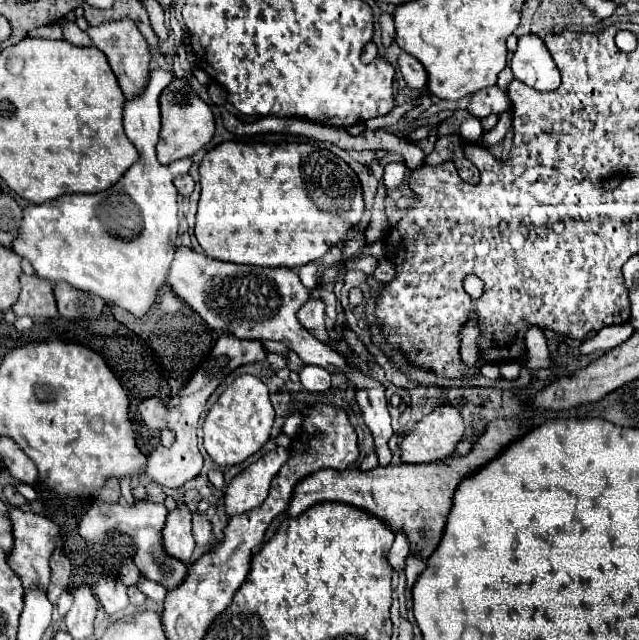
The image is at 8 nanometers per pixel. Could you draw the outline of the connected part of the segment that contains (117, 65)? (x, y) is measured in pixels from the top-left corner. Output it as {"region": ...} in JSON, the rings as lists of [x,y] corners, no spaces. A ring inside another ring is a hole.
{"region":[[[120,19],[120,21],[102,23],[102,25],[90,27],[88,35],[90,35],[94,47],[98,47],[106,55],[114,75],[118,77],[118,83],[120,83],[126,99],[136,99],[138,95],[142,95],[146,89],[146,83],[150,79],[150,47],[146,43],[146,39],[142,37],[142,33],[138,31],[138,27],[134,25],[134,21]]]}

